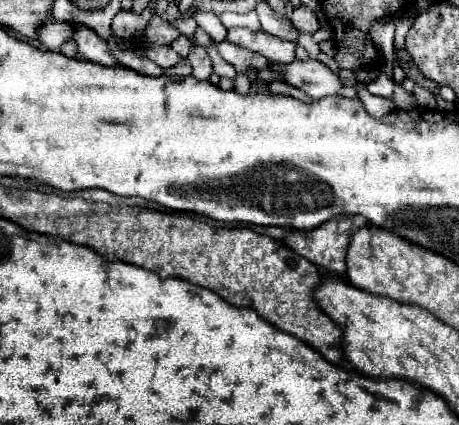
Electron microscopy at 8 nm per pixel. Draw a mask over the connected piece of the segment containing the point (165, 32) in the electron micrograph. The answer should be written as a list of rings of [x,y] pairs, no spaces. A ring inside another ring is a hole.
[[[152,18],[150,22],[154,22],[154,24],[146,26],[146,38],[148,38],[150,42],[154,42],[154,44],[168,46],[172,40],[176,40],[176,38],[180,36],[180,32],[178,32],[174,26],[170,26],[168,22],[164,22],[164,20]]]

